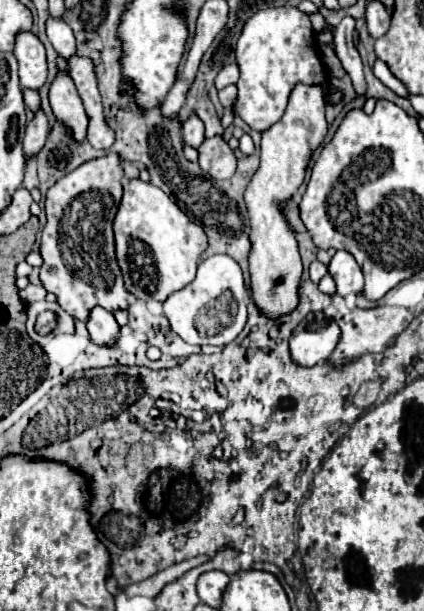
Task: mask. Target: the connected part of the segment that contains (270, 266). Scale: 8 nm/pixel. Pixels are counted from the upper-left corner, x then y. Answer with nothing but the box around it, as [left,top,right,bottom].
[245,84,327,320]

